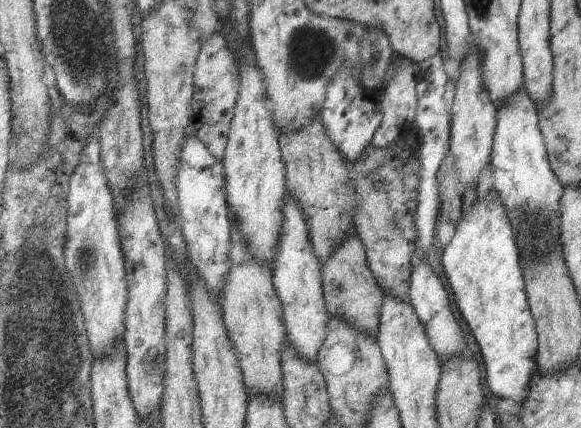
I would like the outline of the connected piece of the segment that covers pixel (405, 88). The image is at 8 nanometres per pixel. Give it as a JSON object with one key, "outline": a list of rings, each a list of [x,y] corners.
{"outline":[[[400,58],[394,67],[397,68],[397,72],[382,89],[381,103],[383,106],[383,121],[377,128],[372,142],[372,146],[379,149],[390,149],[395,143],[398,143],[405,134],[415,128],[419,103],[416,64],[412,64],[412,62],[406,60],[406,58]]]}

